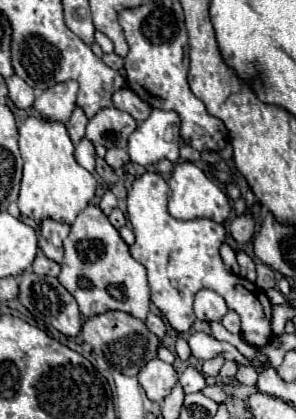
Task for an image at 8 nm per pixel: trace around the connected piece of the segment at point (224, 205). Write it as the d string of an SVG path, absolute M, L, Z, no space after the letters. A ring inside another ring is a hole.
M179 161L169 177L169 213L181 221L191 221L199 215L229 215L231 207L227 195L211 181L195 163Z

